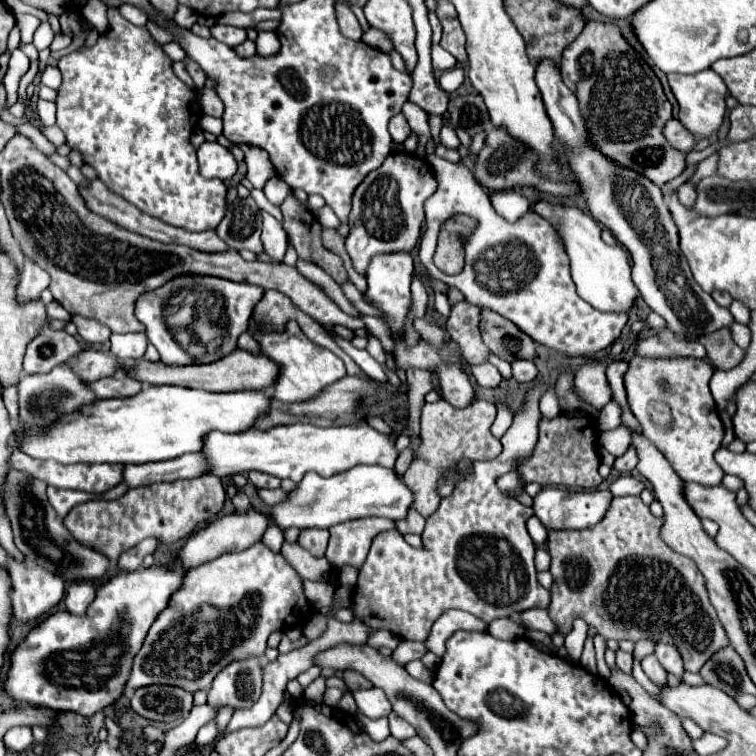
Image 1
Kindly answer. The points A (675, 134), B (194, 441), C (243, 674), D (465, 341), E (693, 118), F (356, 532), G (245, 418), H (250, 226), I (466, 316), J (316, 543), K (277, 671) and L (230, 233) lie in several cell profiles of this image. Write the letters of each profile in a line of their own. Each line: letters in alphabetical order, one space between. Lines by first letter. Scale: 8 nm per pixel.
A
B G
C
D I
E
F
H L
J
K

